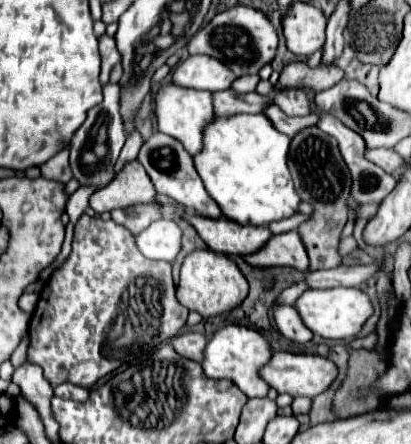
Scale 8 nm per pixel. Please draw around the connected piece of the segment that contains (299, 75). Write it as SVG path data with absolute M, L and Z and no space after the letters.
M303 61L289 63L279 77L277 89L283 87L311 87L315 93L325 91L343 79L343 71L337 65L317 65L309 67Z

